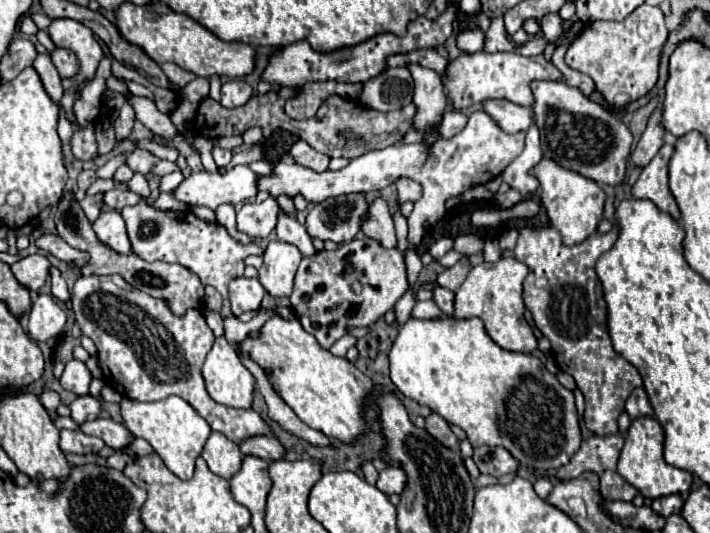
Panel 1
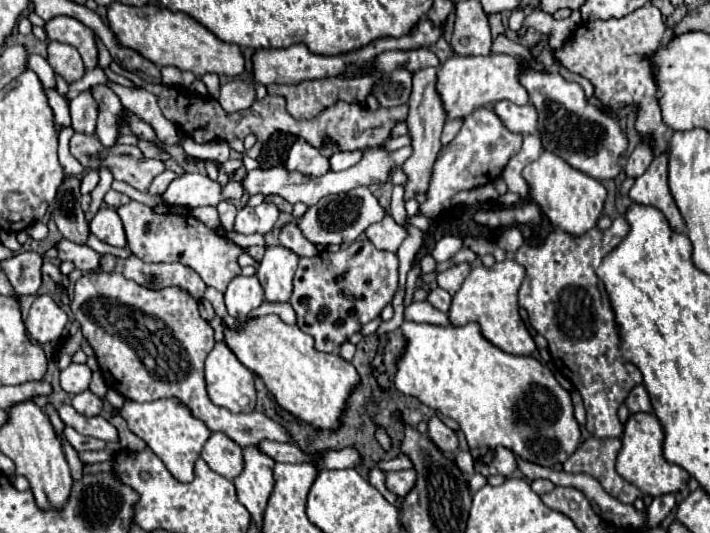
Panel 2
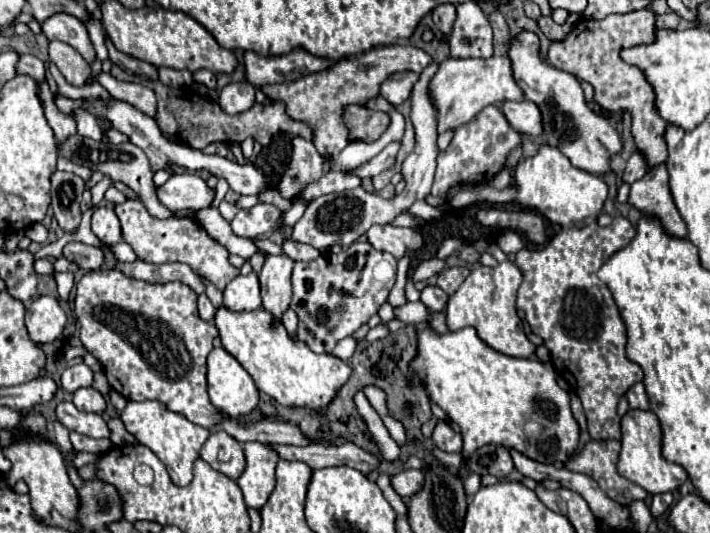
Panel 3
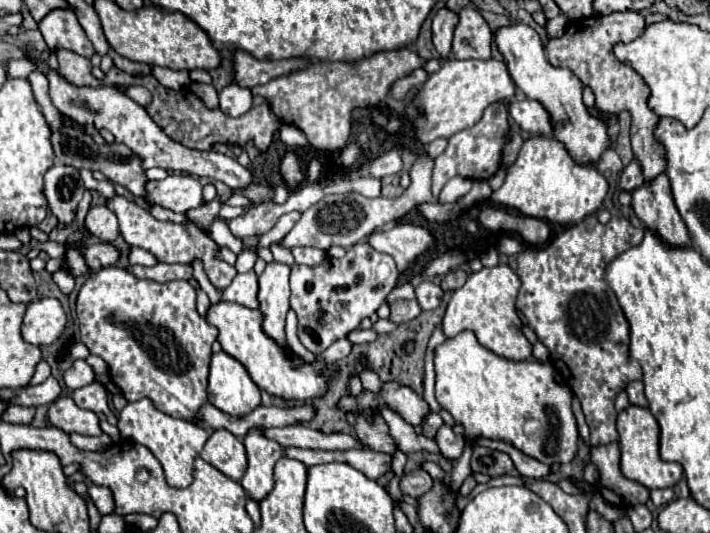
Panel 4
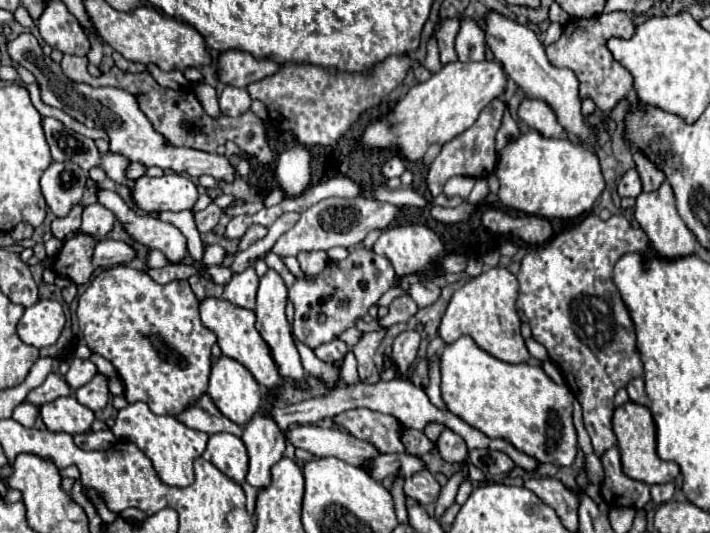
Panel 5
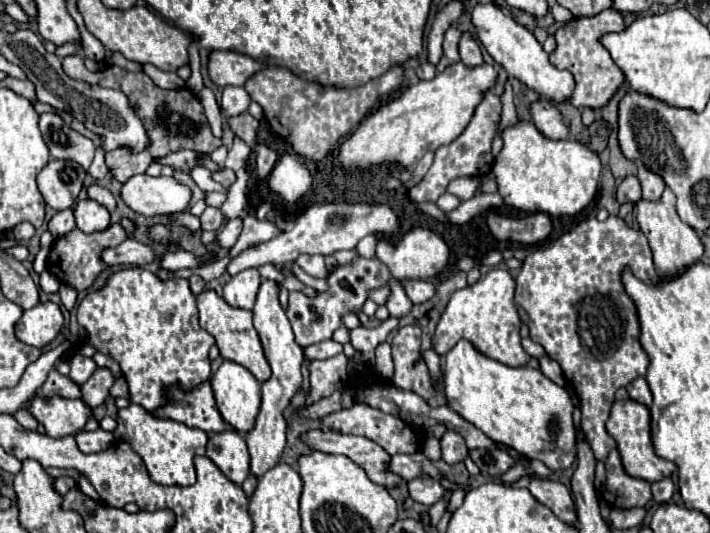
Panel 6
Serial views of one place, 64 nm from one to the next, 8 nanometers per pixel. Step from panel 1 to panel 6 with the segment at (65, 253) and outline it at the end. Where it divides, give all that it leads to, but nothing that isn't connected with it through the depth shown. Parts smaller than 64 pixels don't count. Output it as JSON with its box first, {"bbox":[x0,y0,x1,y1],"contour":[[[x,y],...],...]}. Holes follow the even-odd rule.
{"bbox":[100,238,154,266],"contour":[[[132,238],[120,242],[118,246],[104,248],[100,254],[100,260],[108,266],[118,266],[118,264],[132,264],[132,266],[142,266],[148,262],[154,262],[154,254],[150,244],[140,244]]]}

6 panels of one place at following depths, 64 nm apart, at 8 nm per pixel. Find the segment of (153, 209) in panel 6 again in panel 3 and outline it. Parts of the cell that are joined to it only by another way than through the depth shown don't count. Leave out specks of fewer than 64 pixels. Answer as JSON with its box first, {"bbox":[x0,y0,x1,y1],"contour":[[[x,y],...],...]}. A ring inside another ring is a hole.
{"bbox":[158,172,216,212],"contour":[[[192,172],[172,174],[170,180],[158,188],[158,200],[172,212],[206,208],[214,202],[214,196],[216,190],[208,188],[206,180]]]}

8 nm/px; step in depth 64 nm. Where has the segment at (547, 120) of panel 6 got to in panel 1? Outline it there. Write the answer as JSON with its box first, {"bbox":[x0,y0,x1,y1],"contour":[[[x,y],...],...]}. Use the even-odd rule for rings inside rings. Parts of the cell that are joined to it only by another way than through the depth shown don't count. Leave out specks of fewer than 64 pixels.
{"bbox":[482,100,532,132],"contour":[[[484,100],[482,110],[504,132],[528,130],[528,124],[532,124],[532,108],[524,108],[524,106],[508,102],[508,100]]]}

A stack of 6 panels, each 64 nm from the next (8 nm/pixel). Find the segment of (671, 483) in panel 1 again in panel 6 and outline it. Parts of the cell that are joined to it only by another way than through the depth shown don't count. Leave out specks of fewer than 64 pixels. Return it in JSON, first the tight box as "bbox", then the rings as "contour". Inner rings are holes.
{"bbox":[606,400,676,482],"contour":[[[634,400],[614,402],[606,428],[608,428],[610,436],[616,440],[618,452],[620,452],[620,458],[622,458],[622,464],[624,464],[624,470],[630,476],[642,478],[646,482],[658,482],[662,478],[672,476],[672,472],[676,470],[674,462],[664,460],[658,454],[654,454],[654,446],[652,446],[652,438],[650,438],[650,410],[644,404],[634,402]]]}

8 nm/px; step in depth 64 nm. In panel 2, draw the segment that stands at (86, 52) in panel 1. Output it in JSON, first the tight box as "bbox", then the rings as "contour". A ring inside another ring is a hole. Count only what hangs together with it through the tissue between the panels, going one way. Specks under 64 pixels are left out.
{"bbox":[44,16,98,70],"contour":[[[56,16],[46,24],[44,30],[50,40],[74,46],[80,52],[84,66],[88,70],[94,70],[98,66],[98,48],[96,48],[94,32],[88,26],[84,26],[76,18]]]}

